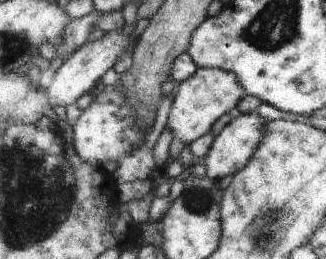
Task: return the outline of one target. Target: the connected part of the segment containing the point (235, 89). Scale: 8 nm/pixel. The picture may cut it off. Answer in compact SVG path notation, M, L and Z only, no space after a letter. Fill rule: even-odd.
M201 67L195 76L181 83L166 128L171 128L175 132L175 140L179 140L184 145L190 145L210 134L221 116L235 115L239 102L247 95L237 74L222 69Z

